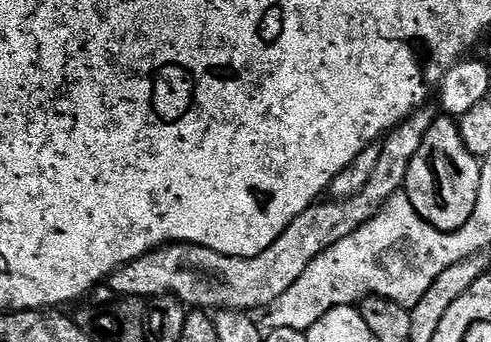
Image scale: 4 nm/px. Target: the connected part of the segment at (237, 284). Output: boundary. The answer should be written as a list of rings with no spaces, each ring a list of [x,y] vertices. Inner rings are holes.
[[[426,109],[415,110],[410,117],[405,118],[399,126],[395,126],[386,135],[378,150],[376,169],[372,171],[372,177],[369,178],[368,184],[364,184],[364,188],[356,196],[348,196],[337,200],[322,200],[309,206],[307,210],[300,212],[300,216],[296,216],[292,220],[292,224],[288,224],[288,228],[284,228],[280,237],[264,252],[260,252],[251,258],[237,258],[220,252],[212,252],[212,248],[204,248],[203,246],[167,244],[158,247],[151,254],[140,256],[129,262],[128,265],[119,268],[115,274],[110,275],[108,287],[110,286],[112,293],[118,294],[114,296],[121,296],[126,300],[135,300],[134,298],[153,300],[169,296],[178,299],[187,308],[207,312],[220,310],[265,311],[276,300],[280,300],[280,296],[284,296],[284,292],[288,292],[288,288],[292,288],[292,284],[296,284],[296,280],[300,280],[304,268],[308,268],[308,264],[312,260],[316,260],[318,256],[328,248],[332,248],[334,244],[340,244],[340,240],[344,240],[344,236],[352,236],[352,232],[356,232],[361,226],[368,224],[368,220],[372,220],[372,216],[376,216],[376,212],[380,212],[380,208],[384,208],[384,204],[388,204],[390,197],[399,193],[405,187],[408,168],[412,164],[412,156],[416,156],[417,149],[424,141],[424,136],[428,136],[428,128],[432,128],[436,117],[435,111]]]

